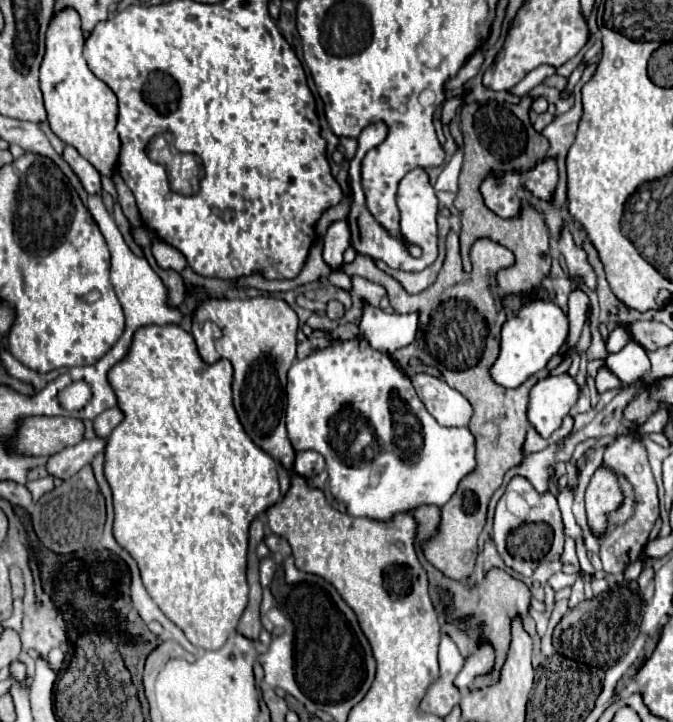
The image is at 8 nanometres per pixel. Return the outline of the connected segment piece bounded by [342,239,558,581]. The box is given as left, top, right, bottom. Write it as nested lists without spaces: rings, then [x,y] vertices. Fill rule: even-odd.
[[[478,239],[472,245],[470,259],[472,271],[464,277],[464,281],[452,279],[452,273],[444,265],[438,281],[418,295],[408,295],[398,285],[398,281],[382,273],[370,257],[356,255],[354,263],[342,265],[342,271],[350,277],[360,275],[385,287],[390,297],[390,305],[396,313],[424,313],[418,319],[416,339],[408,347],[404,347],[404,353],[416,353],[416,357],[424,365],[438,367],[444,381],[460,391],[474,407],[474,415],[468,427],[476,437],[476,473],[470,473],[468,477],[464,477],[464,481],[460,481],[460,489],[452,495],[448,505],[442,507],[440,533],[424,543],[426,559],[454,581],[466,581],[472,575],[478,555],[478,535],[486,523],[488,501],[502,485],[504,473],[524,461],[524,439],[530,427],[530,421],[526,417],[528,391],[540,377],[544,377],[544,371],[550,371],[558,365],[558,357],[552,357],[546,369],[534,373],[532,377],[528,377],[528,381],[524,381],[524,385],[516,389],[506,389],[490,377],[490,367],[498,357],[498,347],[494,349],[492,343],[500,343],[500,329],[506,323],[506,311],[496,305],[490,289],[490,271],[496,267],[512,267],[514,255],[506,247],[490,239]],[[488,327],[494,327],[494,337],[492,333],[488,333]]]

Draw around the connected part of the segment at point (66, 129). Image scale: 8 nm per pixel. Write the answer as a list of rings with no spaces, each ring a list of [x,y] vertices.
[[[72,9],[56,13],[46,33],[46,55],[40,67],[40,89],[44,93],[50,129],[66,145],[72,145],[86,161],[90,161],[98,173],[112,179],[112,175],[118,171],[122,147],[120,137],[114,131],[118,117],[116,95],[88,69],[82,57],[82,45],[84,35],[78,13]]]

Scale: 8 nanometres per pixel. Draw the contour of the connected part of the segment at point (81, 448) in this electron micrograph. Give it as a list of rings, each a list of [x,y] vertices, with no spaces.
[[[104,437],[82,439],[78,445],[72,445],[72,447],[62,449],[60,453],[54,453],[46,463],[46,471],[52,477],[68,479],[76,475],[84,465],[88,465],[98,453],[102,453],[104,447],[106,447]]]

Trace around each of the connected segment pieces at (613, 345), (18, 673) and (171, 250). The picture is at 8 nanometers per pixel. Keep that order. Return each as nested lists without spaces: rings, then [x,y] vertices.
[[[614,327],[610,333],[608,333],[608,341],[606,341],[606,351],[608,353],[616,353],[616,351],[620,351],[626,343],[630,341],[630,337],[628,337],[628,333],[622,329],[622,327]]]
[[[14,661],[10,665],[10,679],[14,679],[18,685],[26,683],[26,665],[22,661]]]
[[[156,239],[152,243],[152,255],[163,269],[172,269],[179,273],[187,267],[186,257],[172,245]]]

